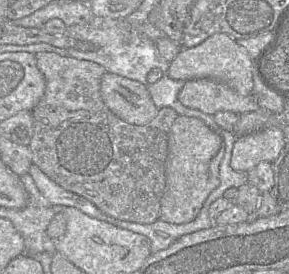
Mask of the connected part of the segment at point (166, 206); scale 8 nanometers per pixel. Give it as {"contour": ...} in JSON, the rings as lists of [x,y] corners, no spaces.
{"contour":[[[178,115],[168,137],[166,187],[161,199],[159,219],[172,224],[185,224],[194,220],[209,194],[219,186],[219,167],[224,154],[223,139],[203,121]]]}

